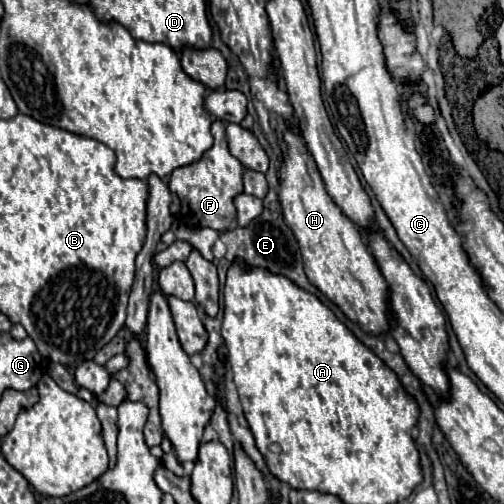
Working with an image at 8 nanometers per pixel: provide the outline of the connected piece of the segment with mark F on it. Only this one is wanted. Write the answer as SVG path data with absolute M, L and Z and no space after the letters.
M213 121L211 135L215 139L213 147L203 153L201 161L193 161L193 165L183 165L181 169L175 169L169 175L169 189L181 199L183 217L189 217L189 225L225 231L235 219L233 197L243 191L243 165L229 153L223 121Z

